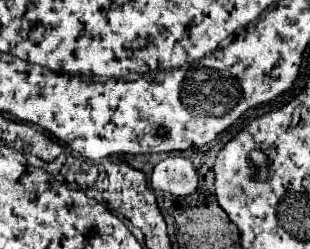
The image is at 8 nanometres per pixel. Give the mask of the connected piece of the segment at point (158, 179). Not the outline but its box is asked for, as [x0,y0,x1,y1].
[151,157,197,197]

